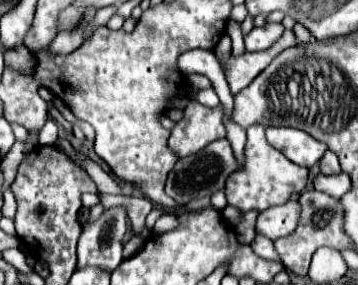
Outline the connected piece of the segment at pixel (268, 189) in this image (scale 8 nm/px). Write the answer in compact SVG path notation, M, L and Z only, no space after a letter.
M253 124L247 128L247 146L245 146L245 166L237 172L233 172L227 178L227 202L241 212L247 210L267 210L271 206L283 204L291 192L301 192L307 186L307 168L295 166L291 160L287 160L279 150L269 146L265 135L265 126Z

